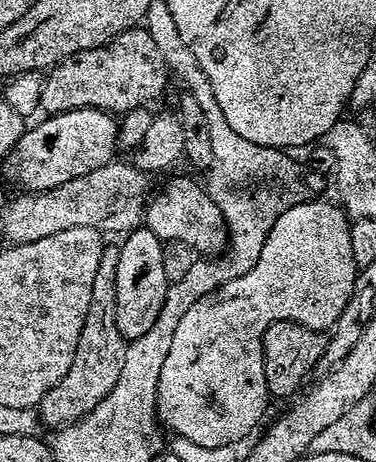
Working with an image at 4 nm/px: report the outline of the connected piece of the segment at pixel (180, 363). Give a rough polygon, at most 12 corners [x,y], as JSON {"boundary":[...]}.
{"boundary":[[337,203],[276,218],[256,266],[180,318],[163,429],[238,444],[272,322],[333,329],[356,265]]}

